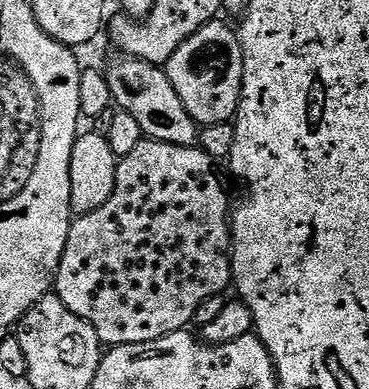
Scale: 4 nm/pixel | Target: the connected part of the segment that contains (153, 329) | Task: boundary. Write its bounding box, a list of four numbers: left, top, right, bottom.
[53,139,233,347]

